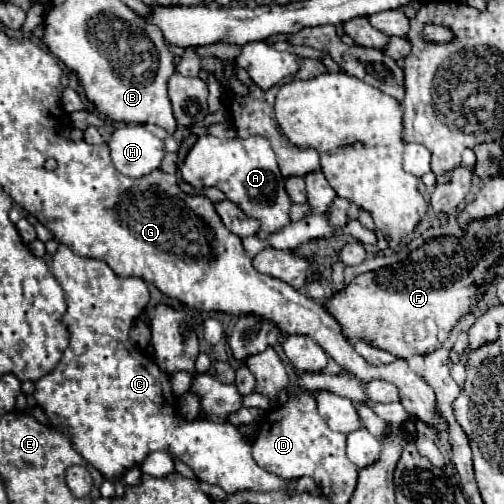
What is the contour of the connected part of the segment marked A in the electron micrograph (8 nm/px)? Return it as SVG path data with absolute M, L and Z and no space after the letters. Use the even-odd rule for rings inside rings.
M200 136L198 142L186 156L182 170L184 182L192 188L208 188L214 186L226 194L230 202L242 208L248 218L260 222L260 230L256 236L266 240L272 232L288 226L292 200L284 188L284 176L280 174L276 154L266 136L248 136L248 138L216 138L216 136Z

